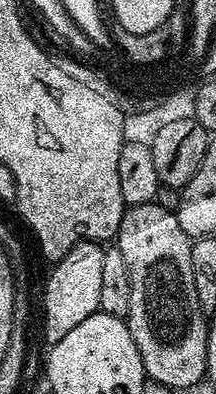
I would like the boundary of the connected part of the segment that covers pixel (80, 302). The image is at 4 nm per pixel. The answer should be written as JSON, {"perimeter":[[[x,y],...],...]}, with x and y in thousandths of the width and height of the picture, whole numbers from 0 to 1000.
{"perimeter":[[[389,612],[338,622],[301,652],[250,670],[236,701],[199,728],[199,830],[218,838],[222,873],[282,865],[319,835],[375,825],[394,805],[435,799],[458,787],[468,764],[468,701],[486,652],[481,629],[440,612]]]}

